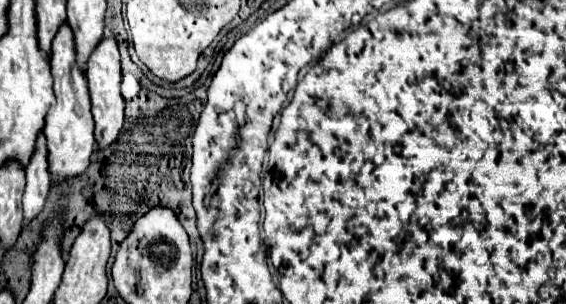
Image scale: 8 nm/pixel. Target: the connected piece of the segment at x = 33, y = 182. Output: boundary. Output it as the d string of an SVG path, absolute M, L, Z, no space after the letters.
M39 133L35 151L25 167L25 173L27 173L27 187L23 193L23 219L25 221L31 221L45 205L45 197L47 197L47 191L51 185L47 155L49 155L49 151L47 151L45 135Z

